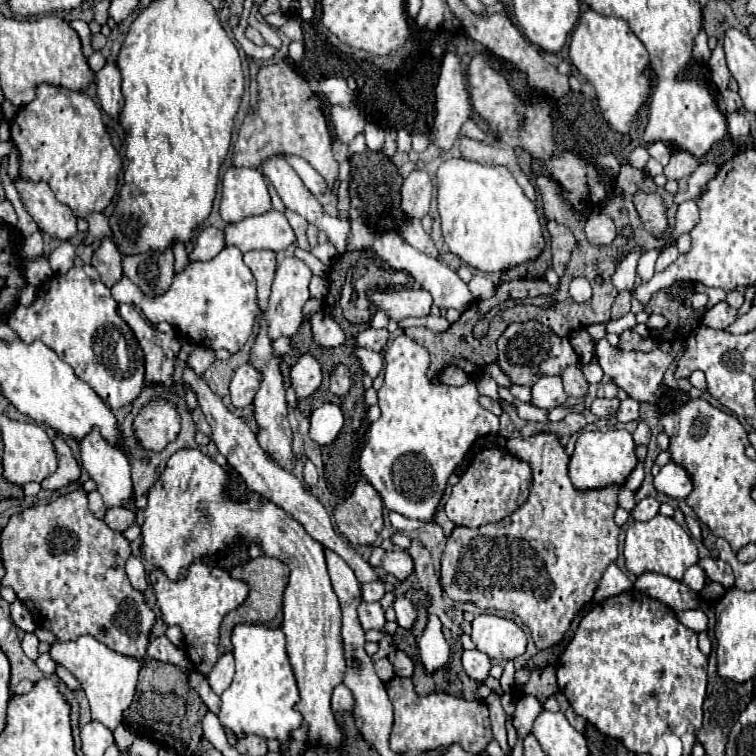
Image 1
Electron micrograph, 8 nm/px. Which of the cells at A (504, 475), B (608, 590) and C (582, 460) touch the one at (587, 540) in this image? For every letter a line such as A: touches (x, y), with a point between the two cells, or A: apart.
A: touches (515, 509)
B: touches (600, 580)
C: touches (589, 489)

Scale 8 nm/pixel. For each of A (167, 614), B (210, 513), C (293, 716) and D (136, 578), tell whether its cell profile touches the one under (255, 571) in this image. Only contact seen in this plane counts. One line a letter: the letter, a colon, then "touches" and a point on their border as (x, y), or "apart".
A: touches (232, 609)
B: touches (286, 584)
C: touches (249, 623)
D: apart

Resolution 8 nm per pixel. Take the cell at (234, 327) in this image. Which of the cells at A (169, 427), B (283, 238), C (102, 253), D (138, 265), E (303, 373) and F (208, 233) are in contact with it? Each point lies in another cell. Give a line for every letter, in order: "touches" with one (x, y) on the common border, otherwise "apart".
A: apart
B: touches (236, 247)
C: touches (116, 281)
D: touches (143, 291)
E: apart
F: touches (209, 259)

